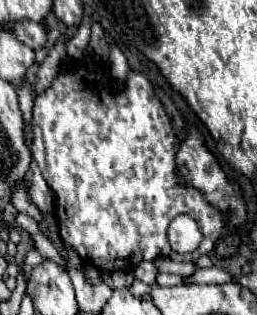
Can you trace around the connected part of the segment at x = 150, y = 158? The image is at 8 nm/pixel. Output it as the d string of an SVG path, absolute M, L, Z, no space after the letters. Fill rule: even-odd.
M87 67L67 69L67 71L61 71L61 73L55 77L55 81L51 83L51 87L49 87L43 95L39 95L39 97L35 99L35 107L33 107L33 147L31 147L33 159L37 161L37 165L39 165L41 173L43 173L43 177L45 177L47 185L49 185L49 187L55 191L55 195L57 195L57 201L55 201L55 217L57 217L57 221L59 221L59 235L61 235L61 239L63 239L65 245L69 245L71 249L77 251L77 255L81 257L81 261L83 261L85 265L93 265L93 267L97 267L97 269L107 269L107 271L115 271L115 269L133 271L141 261L155 261L155 259L161 257L161 255L165 255L165 257L169 257L169 259L173 259L173 261L197 261L199 257L209 255L209 253L213 251L213 245L215 245L215 241L219 239L219 235L221 235L221 231L223 231L221 213L219 213L217 209L213 209L211 205L207 205L207 201L203 199L203 195L201 195L199 191L195 191L195 189L191 189L191 187L179 187L179 181L177 181L177 175L175 175L175 149L177 149L177 145L179 145L179 141L177 141L177 137L175 137L175 133L173 133L173 129L171 129L171 121L169 121L169 117L167 117L163 105L161 105L159 99L155 97L153 85L151 85L149 79L147 79L145 75L141 75L141 73L129 73L129 75L127 75L127 81L125 81L125 87L123 87L121 91L113 93L113 91L109 89L109 83L107 83L105 73L101 73L101 71L97 71L97 69L89 71ZM181 213L191 215L191 217L197 221L197 225L199 225L199 229L201 229L201 233L203 233L201 245L199 245L193 253L187 253L187 255L175 253L175 251L171 249L169 241L167 241L167 227L169 227L169 223L171 223L177 215L181 215Z

